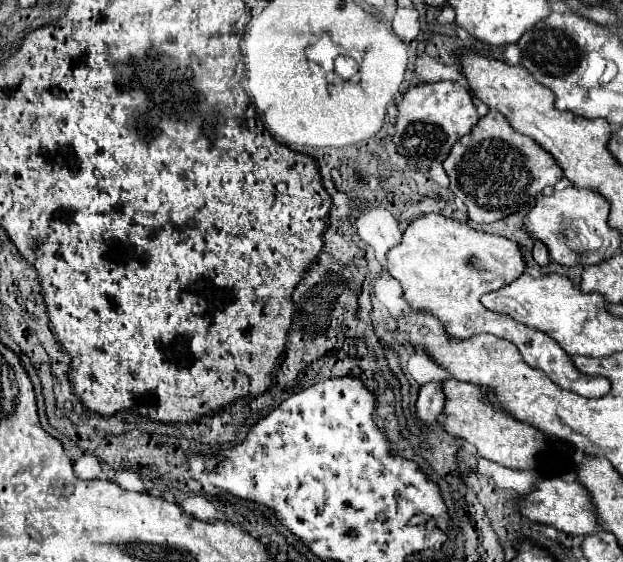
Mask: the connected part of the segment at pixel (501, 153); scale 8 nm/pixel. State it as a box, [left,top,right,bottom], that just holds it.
[444,110,564,224]

